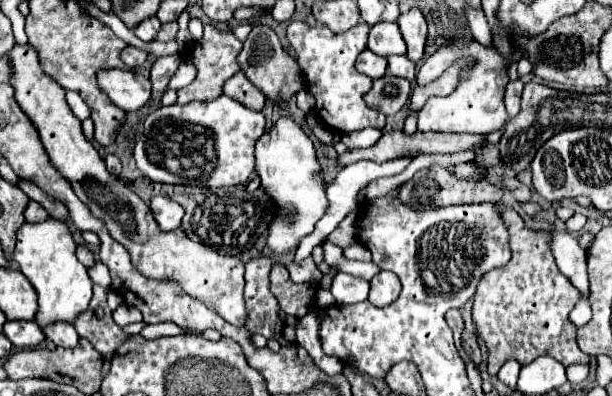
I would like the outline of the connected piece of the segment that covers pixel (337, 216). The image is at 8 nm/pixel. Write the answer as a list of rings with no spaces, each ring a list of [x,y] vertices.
[[[405,156],[405,158],[397,158],[397,160],[393,160],[393,162],[385,162],[385,164],[373,164],[373,162],[361,160],[361,162],[355,162],[355,164],[345,166],[345,168],[335,176],[335,180],[327,186],[327,196],[329,196],[327,212],[325,212],[325,216],[315,224],[315,230],[313,230],[311,234],[307,234],[307,236],[299,242],[297,252],[295,252],[295,262],[301,262],[303,258],[311,256],[311,250],[313,250],[317,244],[323,244],[323,242],[327,240],[327,234],[333,232],[333,230],[341,224],[341,220],[355,208],[355,204],[357,204],[357,194],[359,194],[369,182],[373,182],[373,180],[377,180],[377,178],[383,178],[383,176],[401,174],[401,172],[411,164],[411,160],[413,160],[413,156]]]

